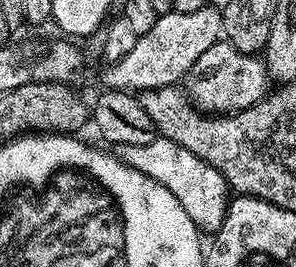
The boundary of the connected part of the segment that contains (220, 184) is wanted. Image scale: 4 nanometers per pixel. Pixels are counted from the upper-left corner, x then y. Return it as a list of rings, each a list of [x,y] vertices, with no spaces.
[[[160,136],[147,144],[117,146],[115,153],[119,161],[126,162],[131,168],[151,176],[151,180],[163,184],[163,188],[167,188],[167,192],[171,192],[171,196],[175,196],[175,200],[183,204],[183,212],[191,216],[198,230],[216,232],[221,227],[225,214],[229,211],[231,191],[225,183],[225,177],[211,168],[207,160],[199,160],[199,156],[187,152],[187,148]]]

